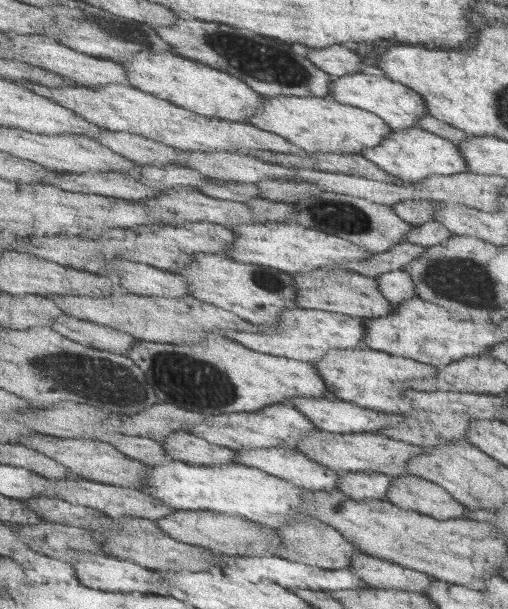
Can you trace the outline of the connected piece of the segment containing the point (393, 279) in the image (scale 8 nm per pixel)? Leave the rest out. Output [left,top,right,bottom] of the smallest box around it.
[376,270,417,304]

